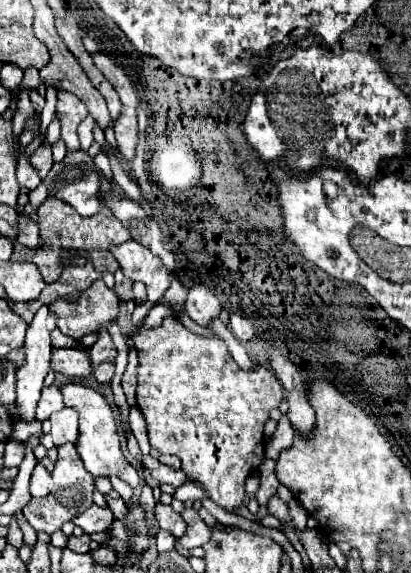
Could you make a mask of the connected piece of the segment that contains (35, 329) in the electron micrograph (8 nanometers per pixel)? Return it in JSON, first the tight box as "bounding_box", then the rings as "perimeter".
{"bounding_box":[17,306,51,422],"perimeter":[[[41,306],[27,328],[25,366],[17,368],[17,410],[23,422],[35,420],[35,408],[43,388],[43,378],[51,370],[49,366],[51,338],[45,324],[47,316],[49,316],[47,306]]]}

